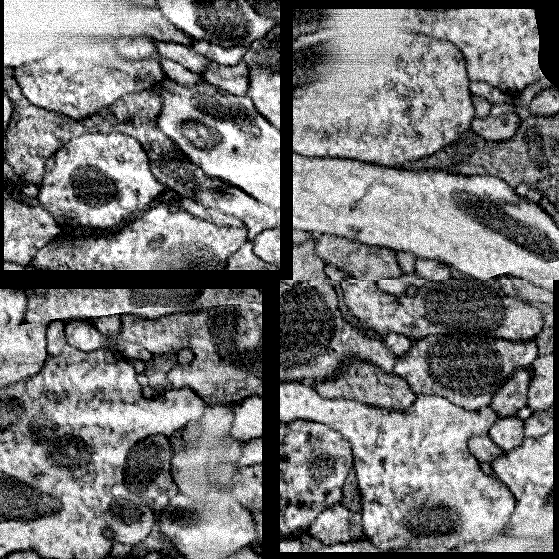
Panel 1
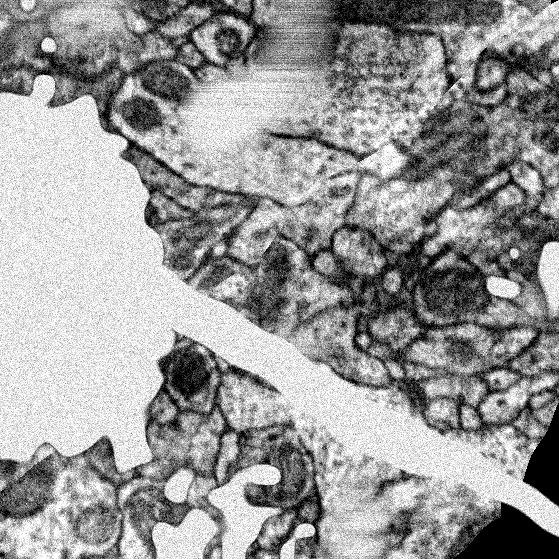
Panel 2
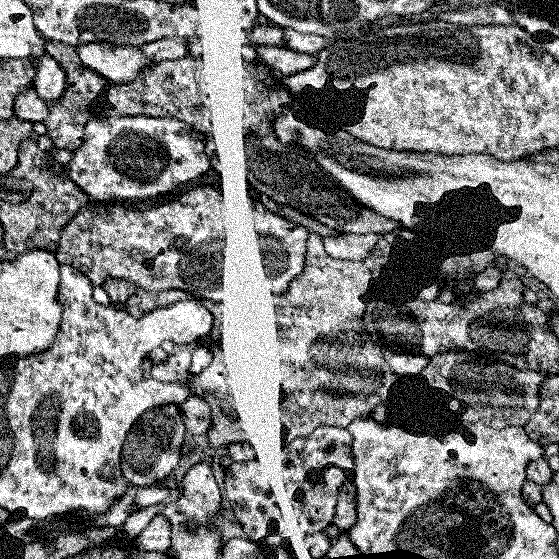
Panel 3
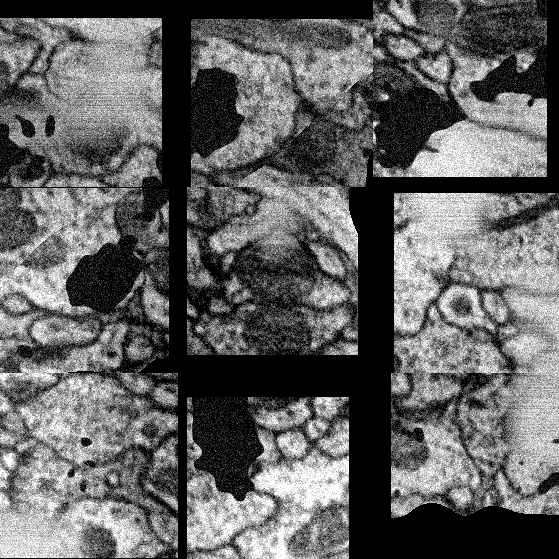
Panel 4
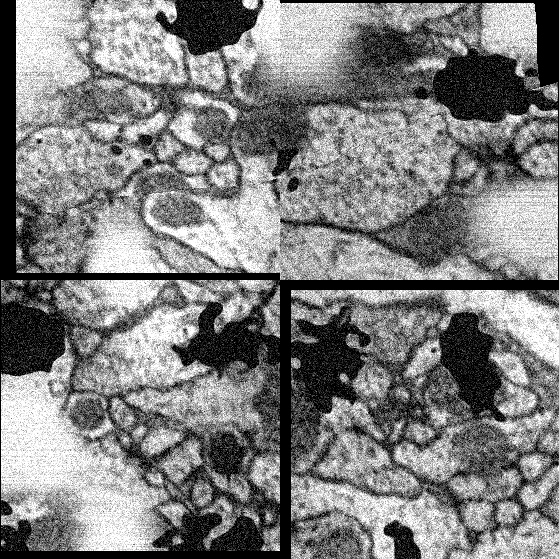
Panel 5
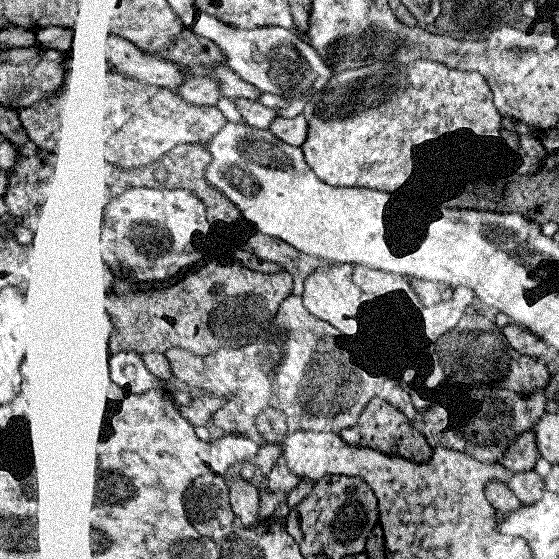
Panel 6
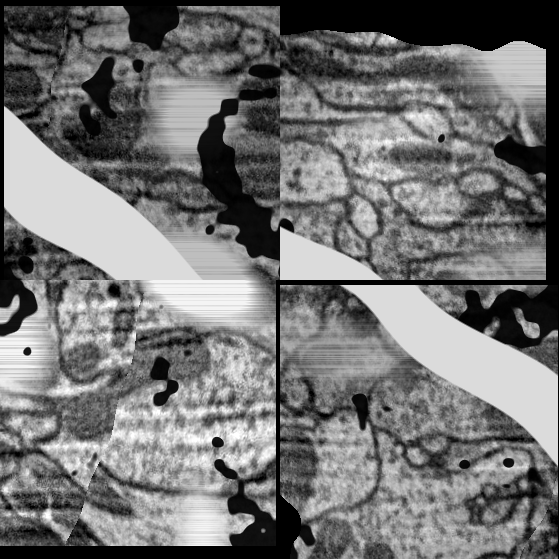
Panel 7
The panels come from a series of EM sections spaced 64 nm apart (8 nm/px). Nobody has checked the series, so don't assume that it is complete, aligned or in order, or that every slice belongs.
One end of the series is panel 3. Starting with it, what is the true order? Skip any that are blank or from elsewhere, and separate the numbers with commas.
3, 7, 1, 6, 4, 5, 2

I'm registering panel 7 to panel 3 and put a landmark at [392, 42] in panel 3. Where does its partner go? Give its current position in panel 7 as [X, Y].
[140, 359]

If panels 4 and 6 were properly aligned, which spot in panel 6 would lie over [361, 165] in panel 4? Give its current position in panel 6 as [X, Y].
[535, 206]

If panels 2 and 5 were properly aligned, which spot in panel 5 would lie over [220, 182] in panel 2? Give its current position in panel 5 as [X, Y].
[253, 265]

